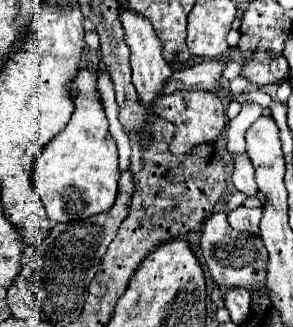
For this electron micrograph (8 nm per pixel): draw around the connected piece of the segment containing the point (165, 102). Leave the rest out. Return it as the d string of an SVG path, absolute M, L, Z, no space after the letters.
M177 91L177 93L165 95L155 101L155 113L175 123L177 127L175 139L169 145L169 151L173 155L183 155L197 143L215 141L217 135L223 131L223 123L225 123L225 107L217 97L217 93L211 93L211 91Z

